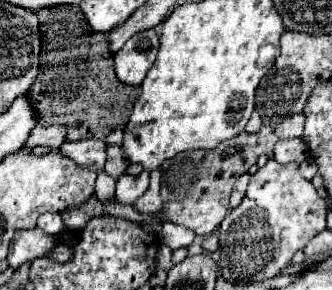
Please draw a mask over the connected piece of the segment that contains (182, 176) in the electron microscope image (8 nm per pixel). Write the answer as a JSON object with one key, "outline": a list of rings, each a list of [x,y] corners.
{"outline":[[[297,113],[297,119],[285,119],[281,123],[263,125],[261,131],[255,135],[241,133],[239,137],[221,143],[213,151],[179,153],[171,161],[165,161],[165,165],[161,165],[163,219],[193,229],[197,235],[213,233],[229,213],[229,195],[237,177],[247,173],[257,163],[259,155],[271,155],[273,145],[281,137],[301,137],[303,127],[305,113]]]}

